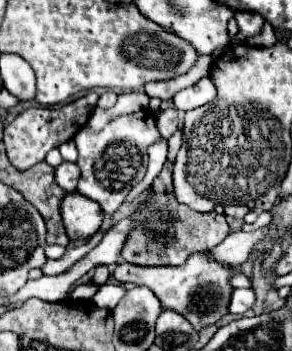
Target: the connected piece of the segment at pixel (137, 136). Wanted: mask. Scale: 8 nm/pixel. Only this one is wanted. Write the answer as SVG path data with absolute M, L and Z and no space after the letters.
M150 111L116 117L100 133L92 133L88 127L82 127L74 137L78 147L76 165L82 171L78 181L78 193L96 201L104 213L114 213L124 203L130 187L136 185L146 173L148 161L144 151L160 139L162 135L156 127L156 117Z

